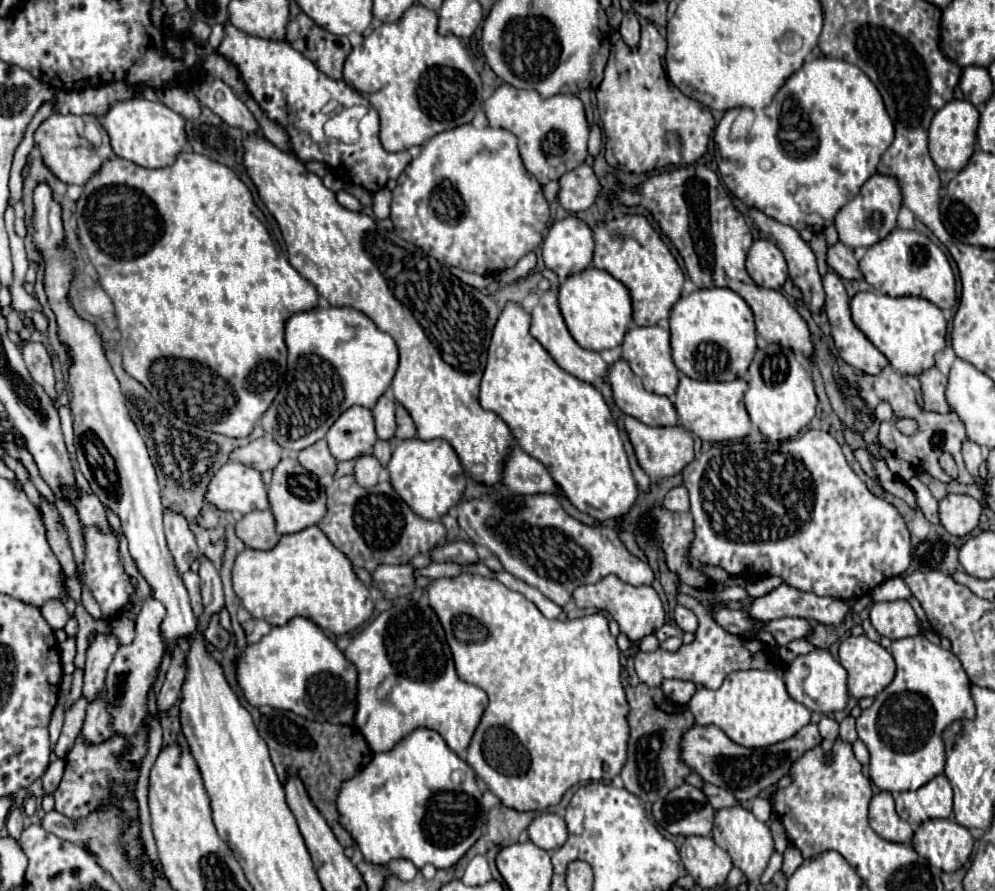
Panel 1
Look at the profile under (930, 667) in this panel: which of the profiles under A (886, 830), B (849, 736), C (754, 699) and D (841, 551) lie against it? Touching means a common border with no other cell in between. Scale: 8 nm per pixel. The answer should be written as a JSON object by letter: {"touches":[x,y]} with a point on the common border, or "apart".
{"A":{"touches":[886,790]},"B":{"touches":[856,729]},"C":"apart","D":"apart"}

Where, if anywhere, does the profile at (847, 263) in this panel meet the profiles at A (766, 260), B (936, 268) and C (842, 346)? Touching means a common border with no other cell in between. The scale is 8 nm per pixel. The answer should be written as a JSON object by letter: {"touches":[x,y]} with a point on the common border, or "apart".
{"A":"apart","B":{"touches":[859,268]},"C":{"touches":[837,274]}}

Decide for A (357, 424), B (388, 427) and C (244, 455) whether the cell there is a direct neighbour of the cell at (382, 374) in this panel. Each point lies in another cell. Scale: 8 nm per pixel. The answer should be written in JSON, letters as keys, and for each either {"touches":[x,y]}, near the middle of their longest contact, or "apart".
{"A":{"touches":[343,412]},"B":{"touches":[378,399]},"C":{"touches":[277,442]}}

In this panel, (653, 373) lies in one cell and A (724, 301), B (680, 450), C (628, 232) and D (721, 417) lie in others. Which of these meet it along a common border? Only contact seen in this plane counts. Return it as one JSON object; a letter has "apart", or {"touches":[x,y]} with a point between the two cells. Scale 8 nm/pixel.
{"A":{"touches":[671,348]},"B":"apart","C":{"touches":[651,325]},"D":{"touches":[677,386]}}

